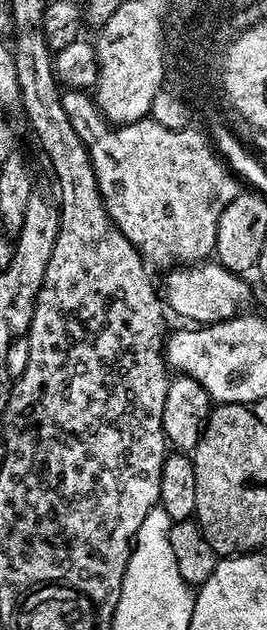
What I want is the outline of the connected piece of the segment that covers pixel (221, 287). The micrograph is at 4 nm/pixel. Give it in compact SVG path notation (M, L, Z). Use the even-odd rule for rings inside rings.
M206 260L200 264L189 264L184 268L173 268L165 278L163 294L167 306L181 318L190 318L193 324L223 322L226 318L235 318L246 309L249 302L249 286L246 279L233 274L227 268L218 266L216 261Z

